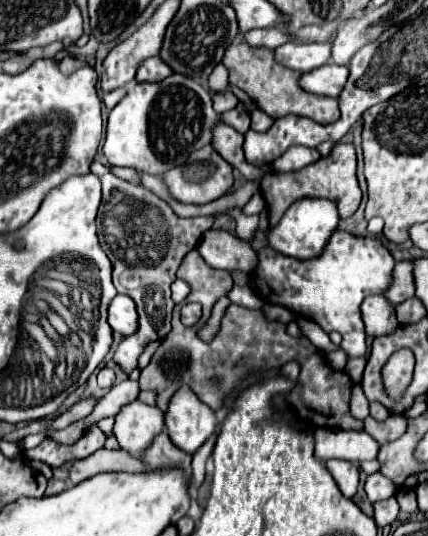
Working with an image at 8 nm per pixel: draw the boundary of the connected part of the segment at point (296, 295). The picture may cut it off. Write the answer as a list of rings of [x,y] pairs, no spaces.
[[[335,231],[323,255],[309,261],[281,255],[271,247],[261,249],[257,273],[253,273],[253,285],[255,293],[265,303],[283,305],[299,315],[307,315],[315,323],[319,323],[327,333],[341,333],[341,347],[347,351],[351,359],[355,359],[365,357],[367,353],[365,325],[363,317],[359,315],[361,301],[367,295],[385,293],[391,287],[393,265],[395,259],[379,239],[355,237],[345,231]]]

